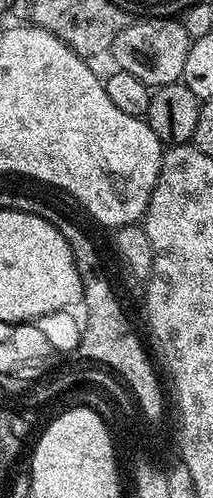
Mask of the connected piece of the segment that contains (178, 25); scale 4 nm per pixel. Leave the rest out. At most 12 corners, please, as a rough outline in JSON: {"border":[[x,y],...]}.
{"border":[[179,19],[116,34],[117,67],[151,88],[177,83],[191,38]]}

